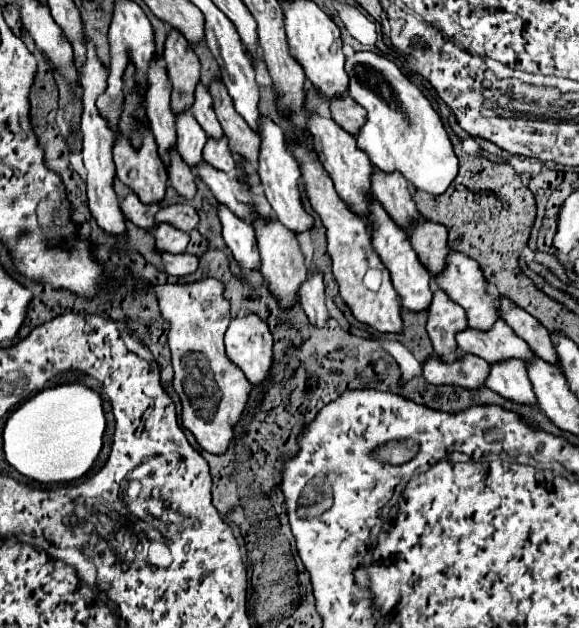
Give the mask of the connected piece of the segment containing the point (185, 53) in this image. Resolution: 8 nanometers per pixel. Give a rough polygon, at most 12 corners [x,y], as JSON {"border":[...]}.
{"border":[[177,29],[163,59],[173,83],[173,113],[193,105],[199,59]]}

